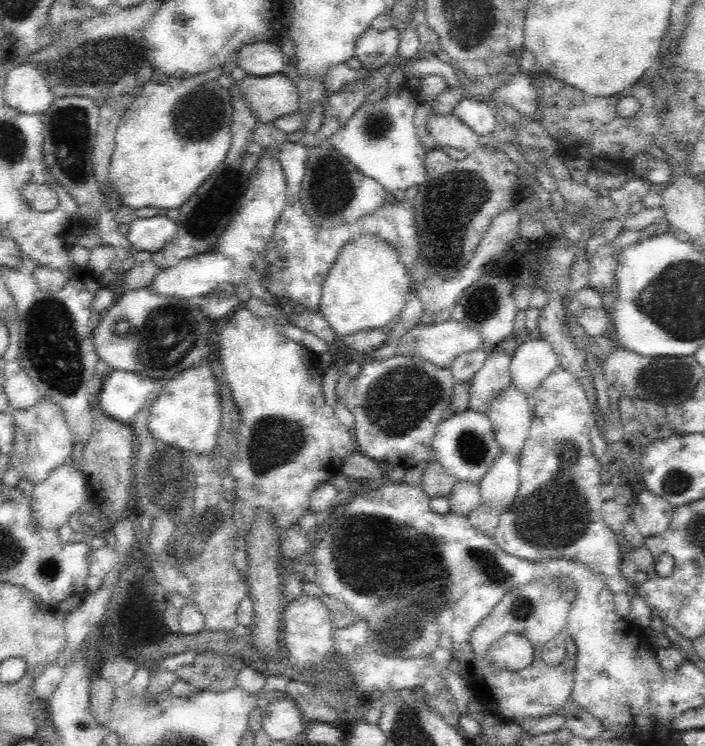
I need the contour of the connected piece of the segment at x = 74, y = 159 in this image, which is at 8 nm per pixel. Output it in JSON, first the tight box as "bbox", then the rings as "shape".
{"bbox":[41,96,106,211],"shape":[[[83,96],[54,98],[50,108],[41,114],[45,128],[43,158],[55,185],[63,186],[79,205],[96,204],[102,211],[106,209],[104,194],[100,191],[91,161],[99,123],[99,104],[94,104],[94,100]]]}

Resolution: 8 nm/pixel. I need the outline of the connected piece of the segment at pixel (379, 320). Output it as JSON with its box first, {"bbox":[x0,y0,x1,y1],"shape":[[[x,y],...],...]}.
{"bbox":[320,234,412,339],"shape":[[[364,234],[342,250],[321,291],[320,311],[337,339],[360,330],[389,329],[412,290],[408,270],[390,244]]]}

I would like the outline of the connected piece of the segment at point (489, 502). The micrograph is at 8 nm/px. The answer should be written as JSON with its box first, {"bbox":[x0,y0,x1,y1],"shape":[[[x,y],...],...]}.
{"bbox":[479,453,519,512],"shape":[[[502,453],[479,482],[481,504],[490,510],[504,512],[510,508],[519,489],[519,459]]]}

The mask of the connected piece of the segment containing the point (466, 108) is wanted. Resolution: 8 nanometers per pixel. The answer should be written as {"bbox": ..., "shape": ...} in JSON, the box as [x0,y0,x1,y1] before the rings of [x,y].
{"bbox":[453,98,498,139],"shape":[[[463,98],[454,107],[453,115],[482,139],[487,135],[498,133],[496,111],[480,98]]]}

